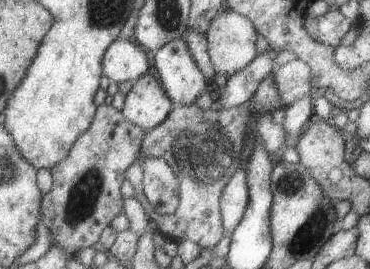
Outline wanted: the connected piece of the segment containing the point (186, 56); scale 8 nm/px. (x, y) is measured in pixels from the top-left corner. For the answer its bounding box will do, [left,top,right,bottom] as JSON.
[155,37,210,104]

